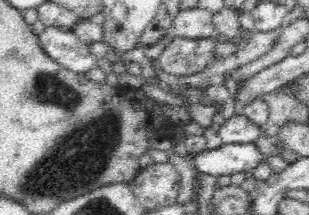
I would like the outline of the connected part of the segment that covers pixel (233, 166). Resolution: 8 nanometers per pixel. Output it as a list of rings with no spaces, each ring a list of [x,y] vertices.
[[[254,142],[222,144],[217,149],[207,149],[205,152],[187,156],[187,160],[196,170],[215,177],[231,177],[243,171],[249,175],[265,158],[267,155],[263,155]]]

